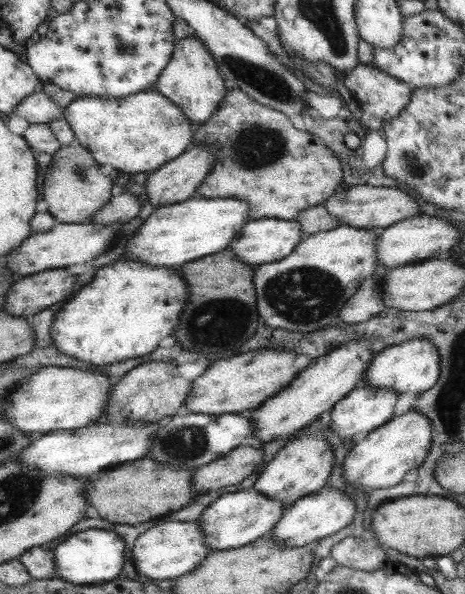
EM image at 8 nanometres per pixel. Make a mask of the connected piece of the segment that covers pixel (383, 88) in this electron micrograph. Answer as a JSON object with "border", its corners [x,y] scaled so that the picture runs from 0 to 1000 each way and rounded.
{"border":[[[787,106],[768,108],[766,114],[757,114],[757,121],[740,128],[738,138],[746,152],[774,175],[774,184],[822,204],[849,200],[875,178],[877,168],[884,168],[884,155],[888,153],[869,136],[860,136],[860,133],[800,113],[800,108]]]}

